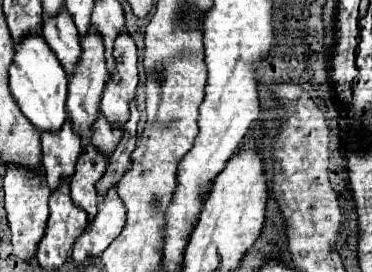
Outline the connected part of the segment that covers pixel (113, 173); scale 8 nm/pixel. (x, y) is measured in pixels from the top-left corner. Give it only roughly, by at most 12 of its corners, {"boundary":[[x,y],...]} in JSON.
{"boundary":[[130,106],[124,136],[108,156],[108,166],[96,190],[106,196],[130,166],[136,148],[138,108]]}

